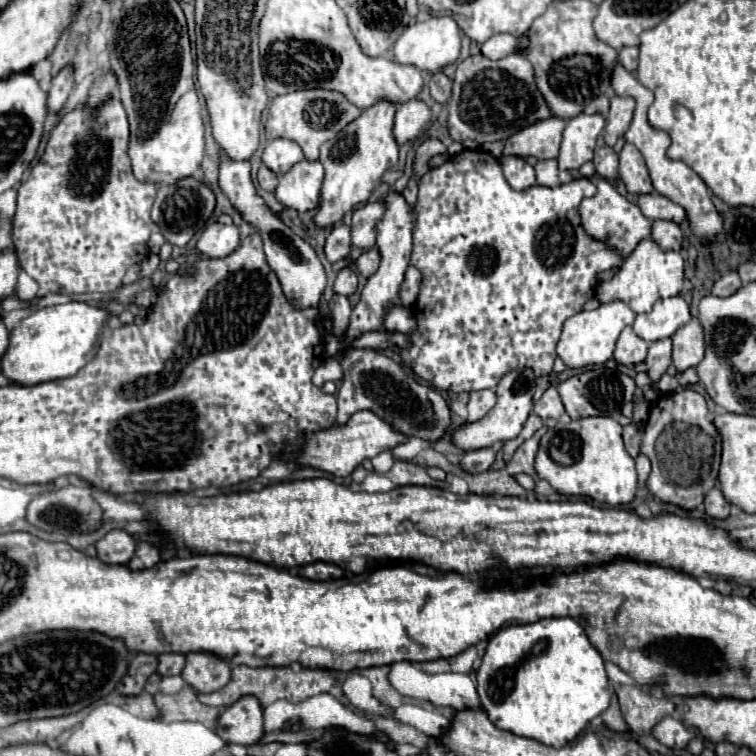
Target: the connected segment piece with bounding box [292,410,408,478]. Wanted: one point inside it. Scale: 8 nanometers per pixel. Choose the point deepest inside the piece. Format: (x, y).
(338, 450)

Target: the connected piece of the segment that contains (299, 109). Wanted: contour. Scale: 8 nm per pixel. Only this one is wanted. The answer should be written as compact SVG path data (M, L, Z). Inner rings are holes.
M298 90L284 96L276 96L266 120L266 138L288 138L300 144L308 160L318 160L318 150L324 142L334 138L346 124L360 116L360 108L352 106L342 94L332 90Z

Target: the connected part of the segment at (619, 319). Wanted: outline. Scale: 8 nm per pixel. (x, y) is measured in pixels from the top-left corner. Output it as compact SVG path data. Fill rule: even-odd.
M618 300L602 304L600 308L590 310L590 312L582 310L564 322L556 352L568 368L584 368L584 366L592 366L592 364L604 364L606 360L612 358L616 338L620 336L624 326L634 322L634 318L636 318L636 314L632 312L632 308Z

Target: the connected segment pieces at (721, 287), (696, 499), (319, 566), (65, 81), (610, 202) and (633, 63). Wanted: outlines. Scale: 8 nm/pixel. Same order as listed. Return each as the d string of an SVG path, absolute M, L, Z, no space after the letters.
M728 272L728 274L720 276L720 278L714 282L714 286L712 286L712 294L714 294L714 296L722 296L722 298L724 298L724 296L734 294L740 286L742 286L740 276L738 276L736 272Z
M692 388L662 394L650 404L650 416L644 422L642 454L652 462L652 472L646 480L646 488L652 496L686 510L704 502L706 492L716 484L720 464L720 434L708 414L710 410L704 396Z
M312 562L300 568L300 576L310 578L310 580L332 580L332 578L342 578L344 570L334 564L326 562Z
M66 66L64 70L60 70L54 76L52 86L48 90L48 110L50 112L58 112L62 108L72 86L74 86L74 70L72 70L72 66Z
M608 180L598 182L598 192L590 198L584 198L580 204L580 216L582 216L582 226L586 234L594 240L604 242L610 250L616 250L622 258L626 258L640 240L648 238L652 232L652 220L648 220L636 202L630 202L626 196L622 196L616 186Z
M636 46L620 48L620 50L618 50L618 62L620 62L628 72L634 72L634 70L638 68L638 48L636 48Z

